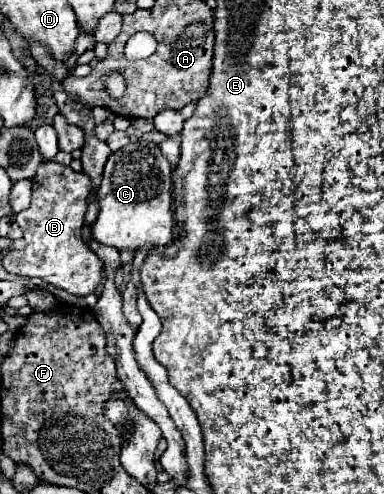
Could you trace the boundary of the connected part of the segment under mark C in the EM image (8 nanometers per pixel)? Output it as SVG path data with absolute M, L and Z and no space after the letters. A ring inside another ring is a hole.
M128 143L106 161L102 185L98 191L100 215L92 225L94 239L116 247L118 251L136 251L142 247L166 247L174 241L172 215L172 169L162 151L150 143Z

